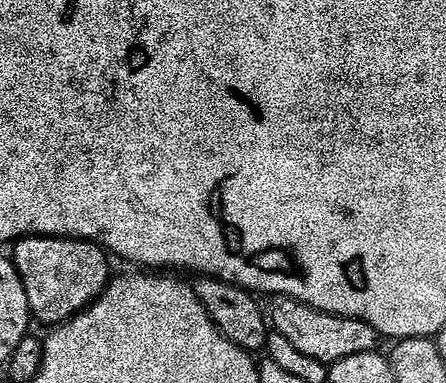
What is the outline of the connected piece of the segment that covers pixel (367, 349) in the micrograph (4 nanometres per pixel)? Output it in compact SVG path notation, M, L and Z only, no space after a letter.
M273 296L271 301L270 325L274 332L283 335L293 347L298 347L302 355L310 355L310 359L318 359L326 366L331 367L350 355L375 353L379 346L376 344L381 344L380 334L374 331L374 327L370 327L370 323L323 313L292 297Z

